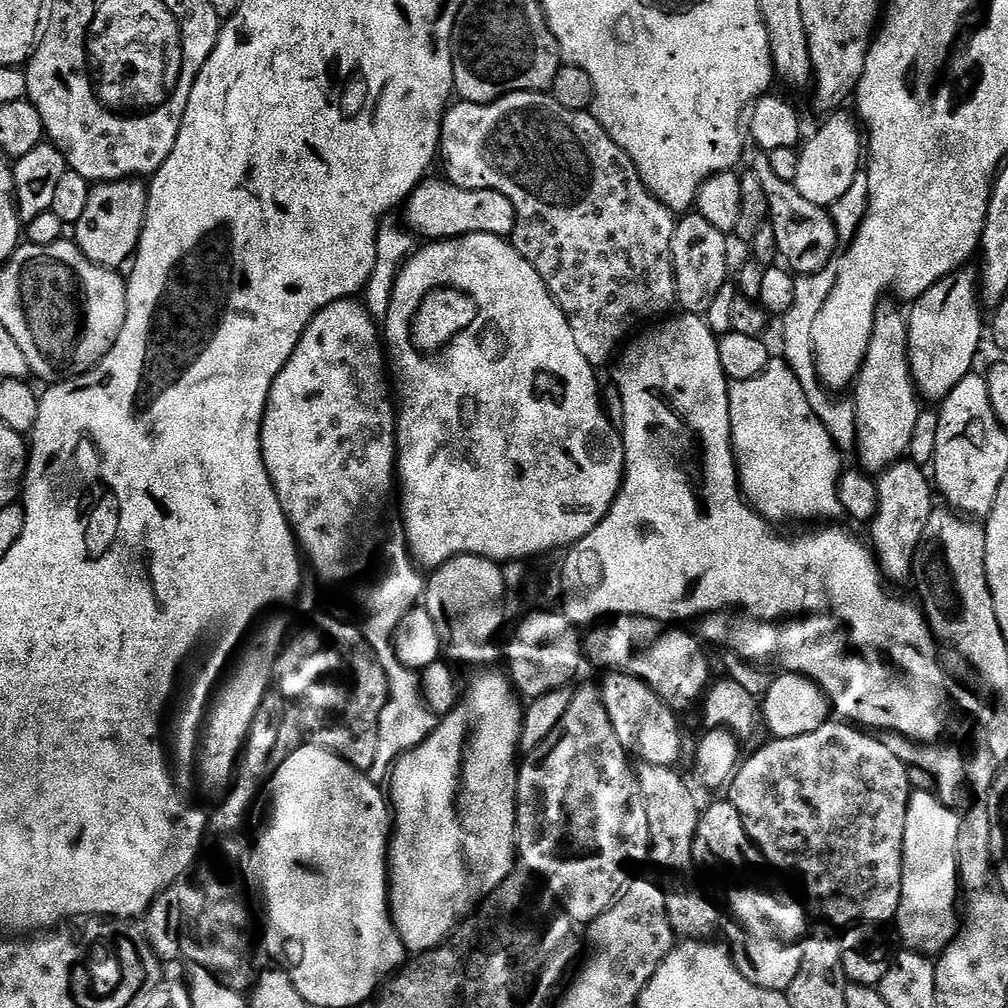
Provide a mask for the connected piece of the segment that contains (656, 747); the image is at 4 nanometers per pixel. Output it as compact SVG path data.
M615 670L607 673L604 685L598 688L601 702L610 714L612 725L621 737L636 743L640 751L640 760L647 764L675 765L680 751L684 748L684 736L680 733L680 720L677 713L648 684L642 683L636 676Z

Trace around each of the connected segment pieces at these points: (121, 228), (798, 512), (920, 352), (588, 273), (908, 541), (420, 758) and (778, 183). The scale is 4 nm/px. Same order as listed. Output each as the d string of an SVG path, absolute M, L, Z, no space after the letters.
M139 179L97 184L90 194L90 202L86 202L82 218L74 225L74 242L92 264L100 268L123 269L123 264L125 267L136 255L147 209L148 190Z
M783 358L769 359L768 364L762 371L757 372L755 376L751 376L748 380L735 381L728 389L728 401L730 402L730 426L732 427L732 450L736 453L736 471L740 482L741 493L752 508L759 512L765 520L773 525L781 526L787 520L820 520L816 522L832 522L837 515L841 515L842 509L838 502L838 482L840 481L840 473L842 465L840 465L841 449L837 448L836 443L832 440L831 434L826 430L826 426L818 418L818 414L814 414L814 410L810 406L810 402L806 398L806 390L802 390L802 382L798 382L798 378L794 375L794 370L790 370L787 360Z
M965 266L959 272L952 272L942 278L926 294L922 294L912 305L912 313L907 313L908 321L908 365L912 367L912 380L915 382L921 397L943 402L975 368L976 355L980 352L980 339L986 336L986 320L980 317L982 305L978 295L978 276L971 267Z
M508 92L489 104L456 102L444 113L444 121L440 127L438 156L441 161L444 159L445 173L443 172L443 175L448 183L466 190L498 190L498 194L506 194L506 198L514 202L516 228L512 231L511 243L515 244L522 258L526 258L526 262L530 262L530 266L538 270L542 282L546 282L562 314L566 314L566 322L570 322L570 334L574 334L574 346L578 346L578 351L582 354L582 358L586 358L586 362L594 366L601 366L600 364L606 363L608 359L611 361L617 355L621 345L637 329L671 313L672 307L674 309L677 307L676 271L672 268L672 239L677 217L645 186L634 162L612 141L610 134L606 134L606 130L598 123L591 111L571 112L566 110L566 106L558 106L556 99L548 92Z
M905 458L897 460L895 464L879 473L876 490L878 506L876 517L870 521L871 547L874 549L881 573L889 581L909 579L912 576L912 559L918 550L922 530L926 530L926 522L930 522L930 514L934 507L933 481L921 465L913 464L911 460Z
M503 671L500 672L484 672L481 676L474 677L472 685L469 688L467 685L463 689L462 699L456 705L456 709L443 717L437 723L436 729L419 746L403 753L395 761L397 764L392 772L392 796L390 792L390 804L394 809L394 835L390 840L388 854L388 906L392 913L392 924L400 936L400 941L404 943L409 953L413 952L412 954L439 948L463 921L479 909L489 894L498 890L498 886L502 886L506 877L513 875L515 868L512 867L517 867L518 864L518 760L516 762L516 752L518 753L520 748L525 705L511 679Z
M756 150L753 153L750 170L758 174L762 191L766 193L768 220L774 230L779 259L783 261L788 271L797 277L809 276L833 263L837 255L838 237L831 211L809 202L807 198L802 198L793 181L778 178L778 174L774 174L774 169L770 166L767 152Z

